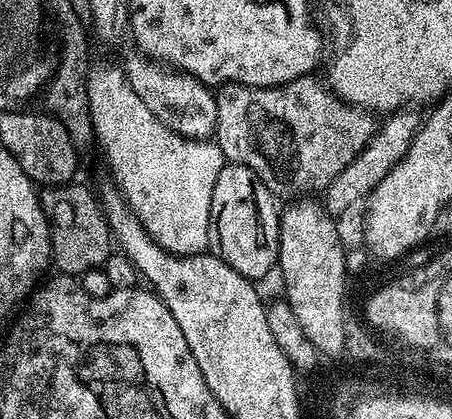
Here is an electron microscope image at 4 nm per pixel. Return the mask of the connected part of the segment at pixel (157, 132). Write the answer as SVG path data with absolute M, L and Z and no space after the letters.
M92 65L87 71L87 99L89 100L89 112L91 113L91 123L95 129L95 142L103 149L103 158L107 161L107 166L111 169L110 177L113 179L119 191L123 194L123 199L127 201L127 207L137 216L137 220L145 228L145 232L155 241L158 246L165 248L168 254L202 254L208 249L209 240L209 212L211 211L211 201L213 200L213 184L217 184L217 172L225 165L225 159L218 145L214 141L202 138L182 138L177 132L173 132L149 108L145 108L141 96L133 92L126 74L118 65L116 66L95 66Z

